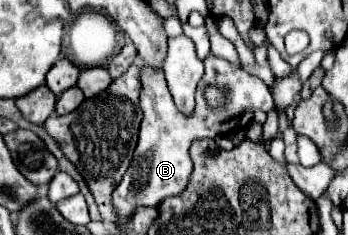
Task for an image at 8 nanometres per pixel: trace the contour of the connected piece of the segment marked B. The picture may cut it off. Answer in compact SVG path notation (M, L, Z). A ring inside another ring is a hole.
M209 53L203 63L205 63L205 75L201 77L201 83L197 87L193 115L185 115L175 109L171 93L165 83L165 75L159 67L139 65L141 111L143 111L143 121L139 127L139 141L135 147L135 157L133 157L125 177L113 191L113 205L121 219L127 219L129 215L133 215L133 211L139 205L157 207L165 197L179 195L187 187L189 175L193 171L191 157L189 157L189 145L195 139L217 137L217 135L225 135L227 131L233 131L233 129L243 129L251 123L255 109L261 109L265 113L273 109L273 97L271 97L267 85L259 77L249 75L239 65L233 65L221 57L215 57L213 53ZM207 85L227 88L231 103L227 103L219 111L207 109L207 103L203 99L203 89Z

